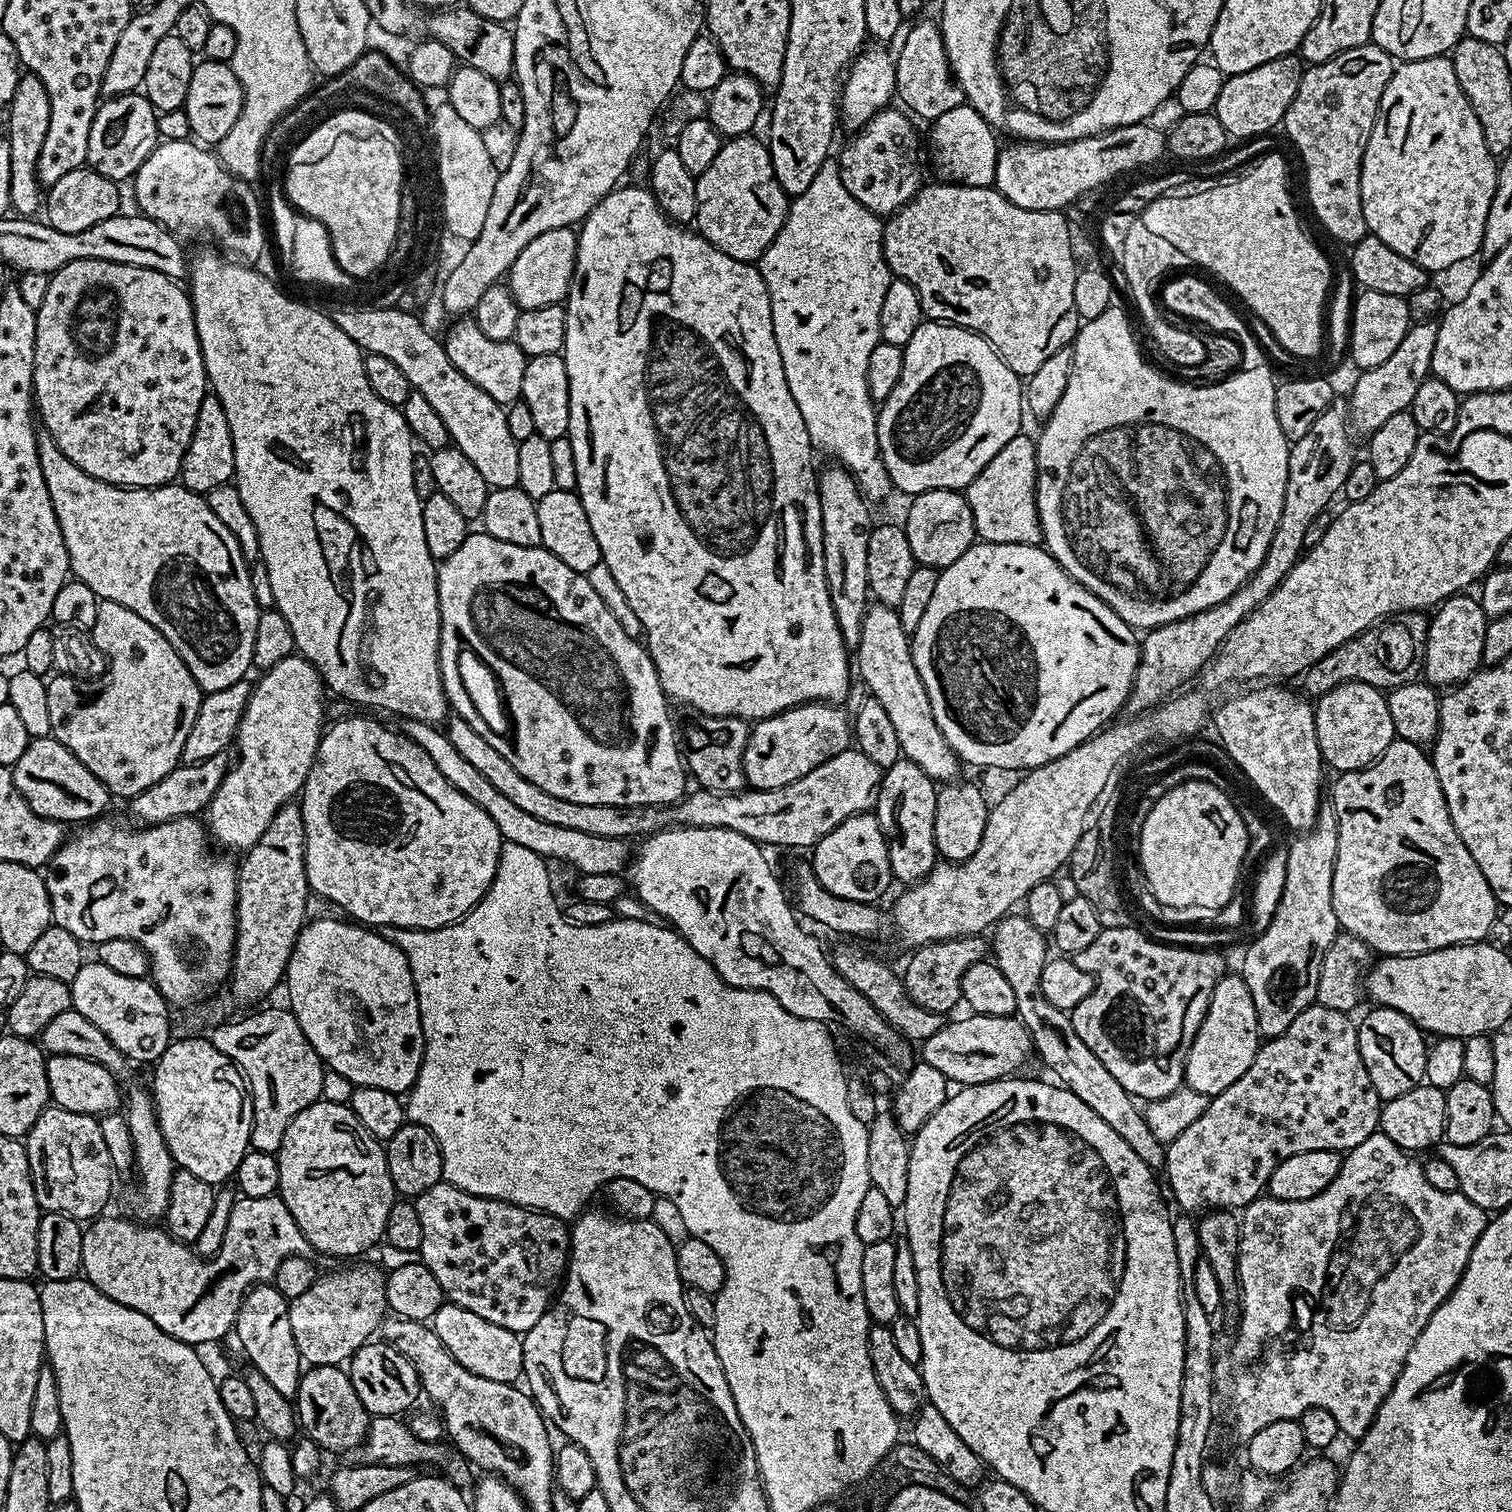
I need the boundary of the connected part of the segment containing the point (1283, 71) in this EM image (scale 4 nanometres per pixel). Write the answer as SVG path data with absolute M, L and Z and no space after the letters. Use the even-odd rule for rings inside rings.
M1293 54L1290 56L1283 56L1282 58L1274 58L1270 62L1262 62L1262 66L1254 66L1254 70L1246 70L1242 74L1237 76L1230 76L1225 79L1224 85L1222 86L1222 94L1218 94L1218 102L1214 109L1218 122L1222 122L1222 126L1226 126L1229 137L1235 138L1237 136L1237 141L1244 142L1249 138L1256 138L1252 136L1260 136L1263 132L1268 132L1271 128L1279 129L1281 127L1286 110L1294 102L1294 94L1298 94L1298 86L1300 85L1300 79L1304 76L1305 65L1302 63L1299 55Z

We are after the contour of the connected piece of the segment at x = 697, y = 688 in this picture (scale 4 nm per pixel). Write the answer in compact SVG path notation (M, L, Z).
M647 187L616 189L587 216L578 228L576 238L576 265L572 275L572 284L568 287L566 297L566 338L564 339L563 357L566 362L566 374L570 382L570 426L567 438L574 446L574 466L578 470L578 482L575 491L582 506L586 510L586 518L590 518L590 526L594 530L594 538L598 538L600 559L614 574L614 582L618 582L622 594L626 594L626 602L630 602L630 610L638 614L643 635L648 635L646 647L656 667L658 682L662 686L669 701L689 704L693 713L702 716L737 716L740 720L755 722L777 716L800 704L817 702L840 702L848 692L848 664L850 668L850 649L844 645L842 634L838 630L838 622L834 618L834 606L830 606L830 594L826 586L826 570L822 562L822 510L820 509L820 490L818 487L817 469L812 469L814 449L810 442L810 434L806 430L806 422L802 418L802 410L794 402L790 390L786 386L786 374L782 370L782 358L778 354L778 342L774 342L774 326L770 310L770 294L766 290L766 282L762 278L759 267L746 260L735 260L730 254L722 254L699 231L689 230L676 224L658 206Z

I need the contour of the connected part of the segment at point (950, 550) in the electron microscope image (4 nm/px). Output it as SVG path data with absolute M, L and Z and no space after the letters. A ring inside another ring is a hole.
M943 488L917 492L911 500L912 505L908 508L908 517L902 520L902 527L917 565L943 570L958 562L958 558L962 558L977 539L974 514L970 514L967 495L955 488Z

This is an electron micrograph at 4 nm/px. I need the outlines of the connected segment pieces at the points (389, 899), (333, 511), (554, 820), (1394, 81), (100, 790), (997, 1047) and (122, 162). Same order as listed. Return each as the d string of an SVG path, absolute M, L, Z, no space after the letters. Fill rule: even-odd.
M371 715L348 716L345 720L336 720L327 725L326 731L321 735L320 745L316 751L316 760L312 764L310 774L306 778L302 789L302 799L299 801L306 830L306 846L304 847L304 869L308 879L308 887L316 892L324 900L337 904L344 913L353 921L364 926L380 926L376 924L389 924L392 930L397 928L441 928L447 924L455 924L467 914L486 894L491 886L492 879L496 877L496 867L500 857L501 838L498 826L466 794L454 790L446 778L430 762L430 754L422 750L422 746L415 744L410 738L406 738L403 732L395 727L387 728L376 720L371 720Z
M219 251L216 252L200 252L196 257L194 255L191 257L186 288L192 297L194 326L198 330L198 342L202 350L204 369L208 375L208 387L211 395L216 396L218 402L222 402L222 410L226 410L226 422L230 422L230 438L234 442L234 470L236 471L234 483L238 490L238 498L242 498L242 506L246 506L246 511L250 513L250 519L254 521L254 530L258 530L259 563L264 564L270 574L270 587L274 589L274 602L276 603L275 611L280 612L282 618L286 618L286 622L290 622L290 634L294 634L296 652L319 670L321 680L331 691L333 688L338 695L345 696L352 704L361 704L364 707L361 709L364 710L381 708L384 712L393 712L396 718L414 718L415 720L425 720L430 724L443 721L449 715L450 705L440 681L440 611L438 610L438 578L436 577L438 562L430 554L430 549L426 546L426 533L422 530L422 502L418 498L417 491L414 490L414 462L412 461L414 437L408 428L403 411L382 402L382 398L378 398L378 394L374 394L374 390L370 390L370 382L366 382L366 370L364 369L365 353L350 338L346 338L346 334L342 334L342 330L338 330L338 326L327 311L319 312L318 309L311 308L310 305L303 304L300 300L291 300L274 281L267 280L260 272L255 272L252 269L255 267L244 262L233 262L221 255Z
M455 714L446 720L446 731L450 742L467 758L476 769L492 783L499 792L520 809L526 810L533 818L541 822L550 822L550 826L562 826L566 830L582 830L582 834L601 836L613 842L619 836L643 838L653 836L655 832L664 832L668 828L725 828L734 830L761 846L786 846L788 848L815 847L826 834L848 817L871 811L877 802L881 786L883 769L859 749L849 748L842 754L835 755L822 766L815 767L809 774L803 775L797 782L774 790L745 790L742 792L705 792L689 791L677 804L661 806L651 804L641 808L615 808L614 806L586 806L578 802L566 802L566 798L554 798L546 794L542 786L534 786L466 718Z
M1447 55L1434 58L1422 58L1421 60L1409 60L1401 63L1393 71L1390 82L1382 94L1380 109L1374 122L1374 130L1366 142L1366 154L1362 158L1362 170L1360 171L1360 185L1362 186L1362 214L1366 214L1366 226L1369 233L1376 236L1390 250L1402 254L1402 258L1410 258L1418 266L1422 266L1425 272L1435 274L1468 260L1479 253L1482 234L1486 230L1486 214L1490 214L1490 202L1494 198L1496 189L1497 157L1486 146L1486 138L1482 138L1482 126L1478 126L1478 118L1466 98L1462 94L1462 86L1458 86L1458 78L1454 74L1454 66Z
M46 735L29 739L26 754L11 765L11 770L18 794L22 794L30 810L42 818L59 820L71 826L91 822L107 813L104 811L110 801L108 787L98 782L98 778L94 778L94 774L90 774L90 770L86 770L86 766L82 766L82 762L78 762L75 754L58 738Z
M967 1014L961 1020L949 1019L938 1034L930 1034L919 1045L918 1056L923 1063L934 1066L934 1070L942 1070L948 1081L956 1086L985 1084L991 1080L1003 1080L1011 1077L1015 1068L1020 1068L1033 1055L1032 1039L1026 1026L1016 1016L986 1016L983 1014Z
M139 91L105 99L97 107L96 117L90 126L87 167L117 182L131 181L157 146L157 115L156 109Z

